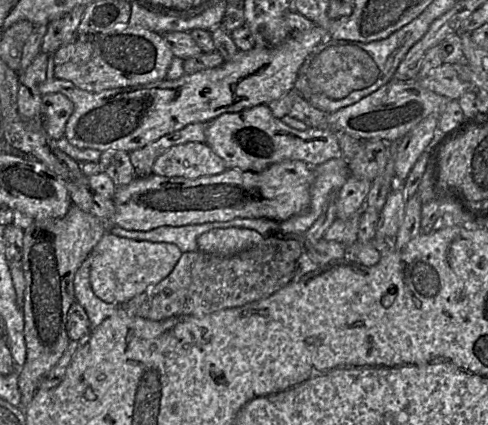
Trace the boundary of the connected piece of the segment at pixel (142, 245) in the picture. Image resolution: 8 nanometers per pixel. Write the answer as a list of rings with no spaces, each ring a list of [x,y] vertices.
[[[107,232],[91,253],[91,288],[104,302],[125,303],[165,279],[182,254],[174,244],[136,241]]]

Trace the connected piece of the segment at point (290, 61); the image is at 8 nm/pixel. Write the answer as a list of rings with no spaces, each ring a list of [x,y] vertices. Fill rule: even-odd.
[[[314,25],[308,31],[292,33],[276,47],[238,50],[232,59],[218,67],[184,74],[176,80],[163,79],[94,93],[54,77],[42,83],[41,94],[61,93],[72,101],[74,110],[64,134],[71,145],[100,152],[120,150],[130,153],[189,124],[208,123],[224,113],[239,112],[281,99],[295,88],[299,69],[306,57],[328,38],[325,29]]]

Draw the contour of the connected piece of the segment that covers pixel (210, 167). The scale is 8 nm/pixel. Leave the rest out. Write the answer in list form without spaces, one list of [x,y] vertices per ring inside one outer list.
[[[188,142],[173,146],[160,155],[153,165],[152,174],[197,179],[225,170],[223,160],[206,143]]]

